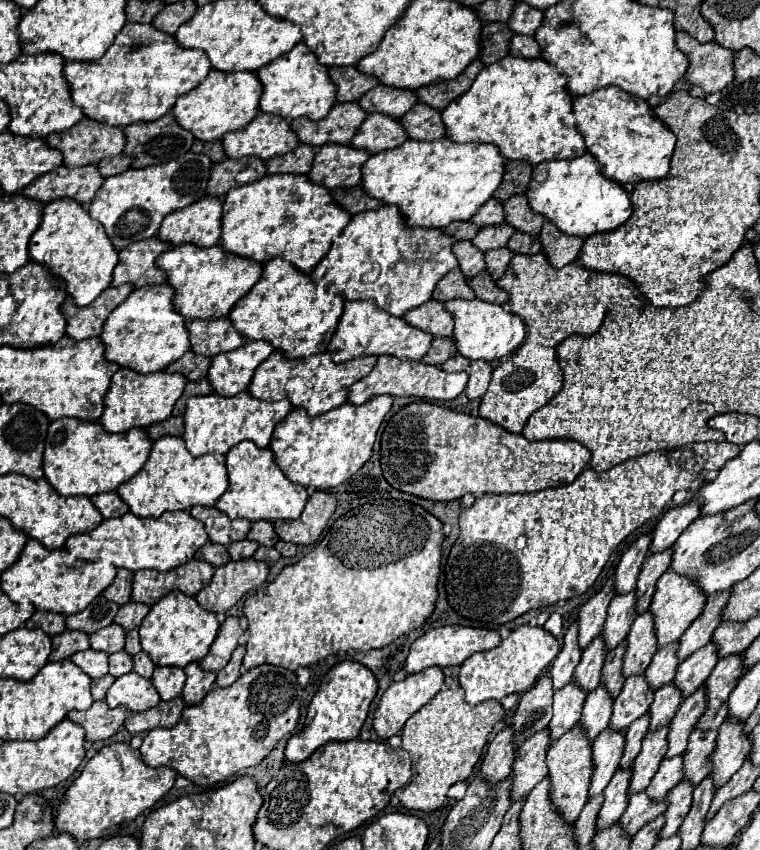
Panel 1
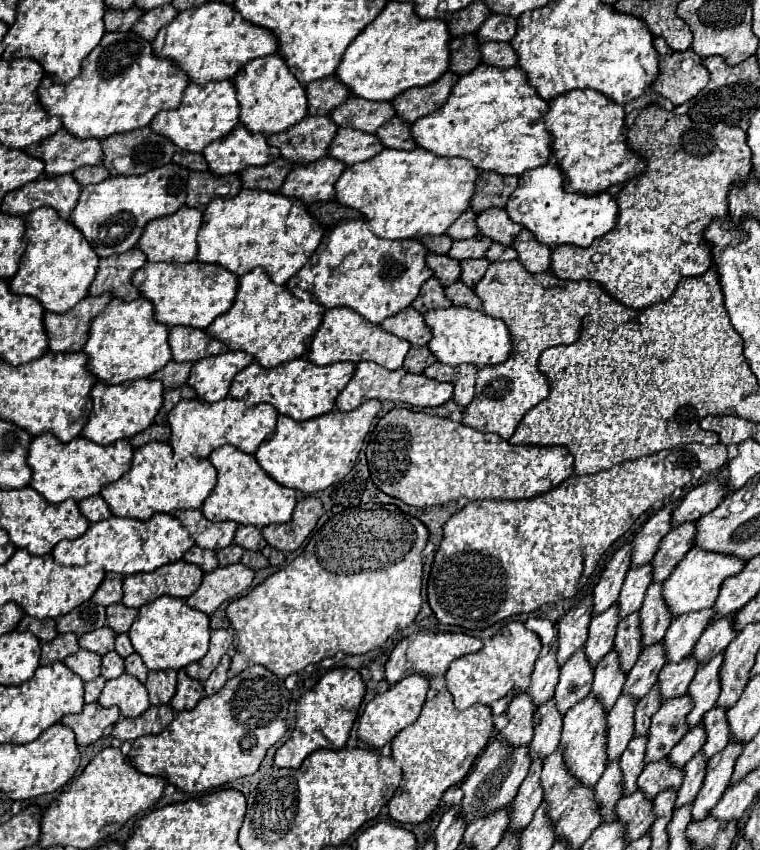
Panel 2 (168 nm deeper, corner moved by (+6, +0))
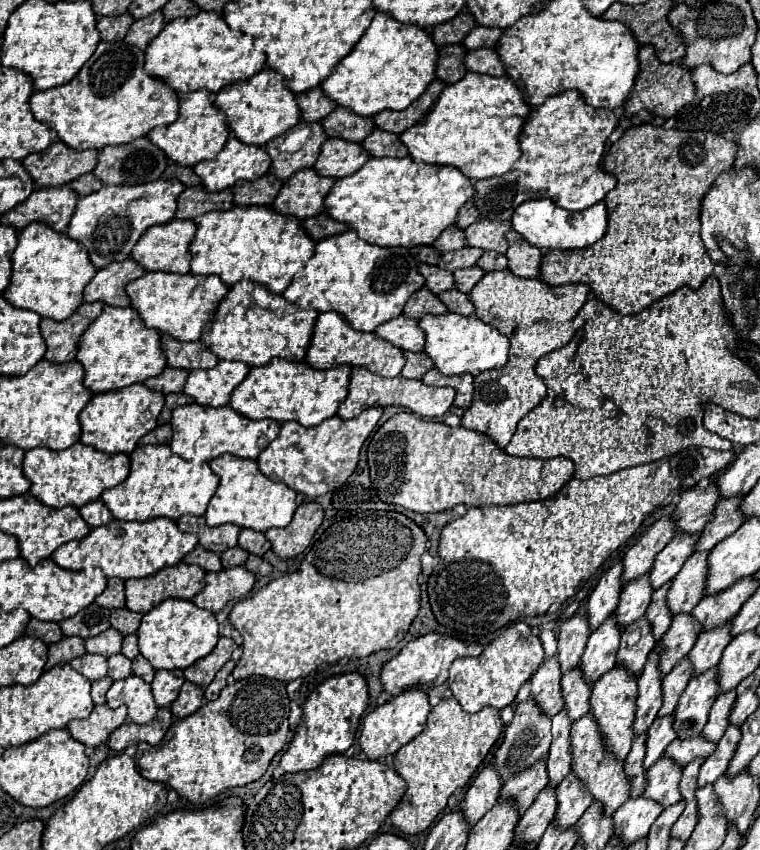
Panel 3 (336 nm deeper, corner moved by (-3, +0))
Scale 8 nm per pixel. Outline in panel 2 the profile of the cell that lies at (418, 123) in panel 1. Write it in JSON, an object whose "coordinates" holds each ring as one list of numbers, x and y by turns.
{"coordinates":[[397,116,393,120,389,120,389,124,383,124,375,136,381,140,381,144,385,148,395,148,395,150,413,150,413,138,409,136,411,132,411,124,405,124,403,120,397,120]]}

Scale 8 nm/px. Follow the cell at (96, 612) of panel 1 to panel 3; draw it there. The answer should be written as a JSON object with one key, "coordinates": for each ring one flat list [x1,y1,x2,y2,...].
{"coordinates":[[92,602,88,608,80,610,74,618,62,620,60,628,64,636,80,636,80,638,98,636,110,628,110,610]]}

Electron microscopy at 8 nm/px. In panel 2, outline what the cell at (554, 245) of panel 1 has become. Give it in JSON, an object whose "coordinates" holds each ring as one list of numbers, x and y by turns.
{"coordinates":[[521,230,517,238,511,244,513,250,517,250,517,260,525,266,527,272,539,274,549,270,549,260,551,260,551,248,545,244,539,244,529,236,529,232]]}

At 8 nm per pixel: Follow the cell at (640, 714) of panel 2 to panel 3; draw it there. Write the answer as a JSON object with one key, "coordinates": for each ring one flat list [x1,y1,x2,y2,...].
{"coordinates":[[684,658,678,666,674,666,674,672,666,674,662,680,662,708,658,712,662,712,662,716,666,716,666,712,674,712,676,702,682,694,682,690,686,688,688,680,692,678,692,666,688,662,688,658]]}

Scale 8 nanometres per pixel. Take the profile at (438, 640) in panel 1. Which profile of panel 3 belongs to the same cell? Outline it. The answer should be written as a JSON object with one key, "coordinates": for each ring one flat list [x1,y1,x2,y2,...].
{"coordinates":[[429,633,420,638,414,638,382,668,382,686,392,696,396,696,408,688,444,684,448,680,448,668,454,662,454,658,478,656,480,652,482,652,482,646,478,642,464,642,448,634]]}

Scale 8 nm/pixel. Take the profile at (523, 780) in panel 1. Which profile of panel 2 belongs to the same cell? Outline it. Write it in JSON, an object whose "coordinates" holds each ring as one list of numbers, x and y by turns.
{"coordinates":[[549,698,535,712,535,736,531,740,531,758,545,758,545,756,549,756,549,752,553,752,559,746,561,728,563,728,563,714,557,710,555,700]]}

